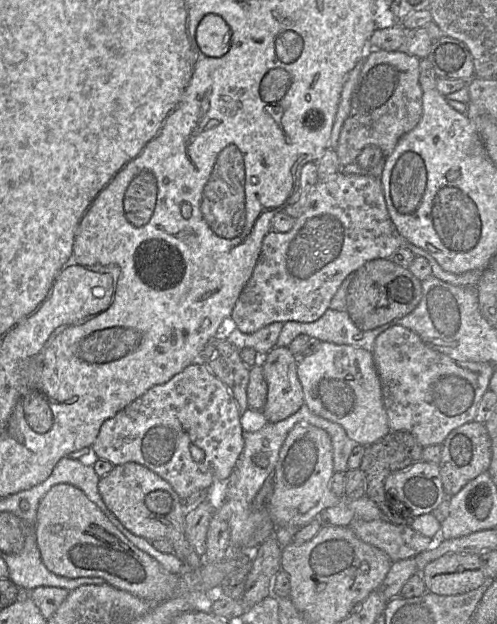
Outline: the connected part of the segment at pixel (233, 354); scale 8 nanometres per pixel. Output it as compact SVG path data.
M214 337L201 351L200 362L228 387L242 414L249 408L247 386L250 368L241 360L239 350L228 340Z

